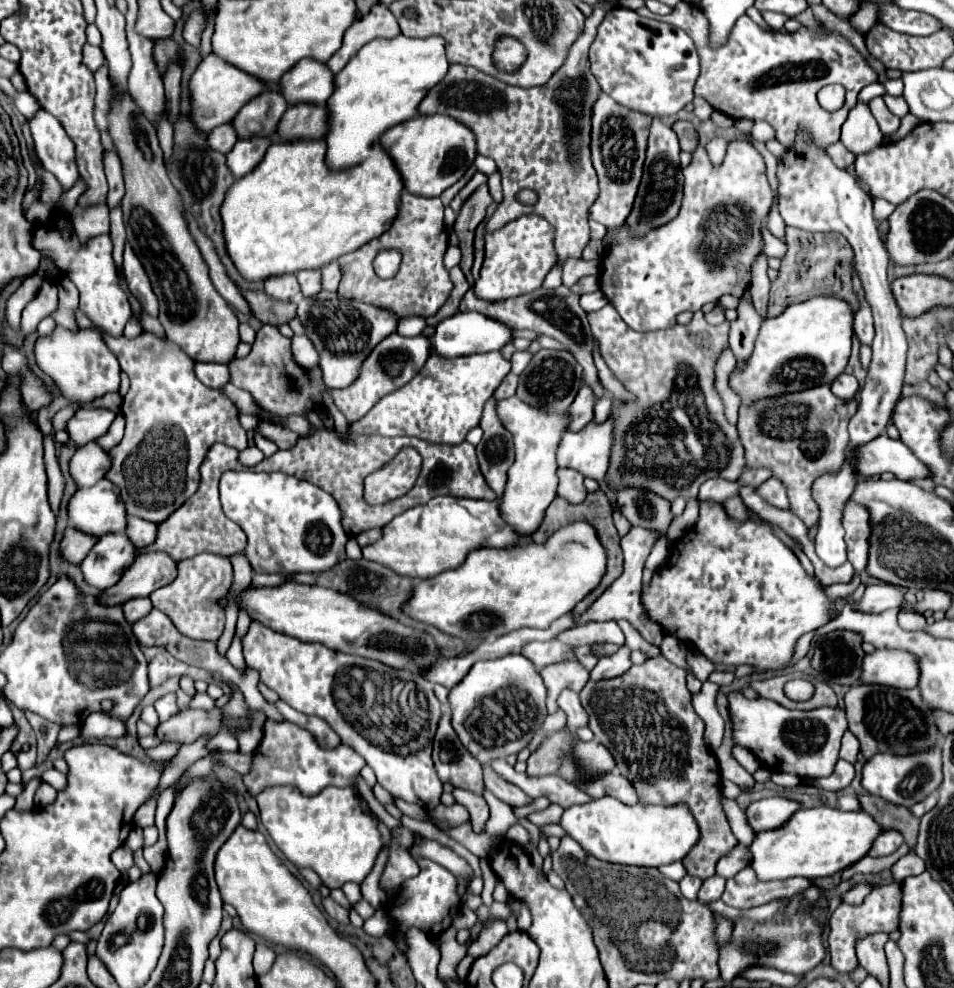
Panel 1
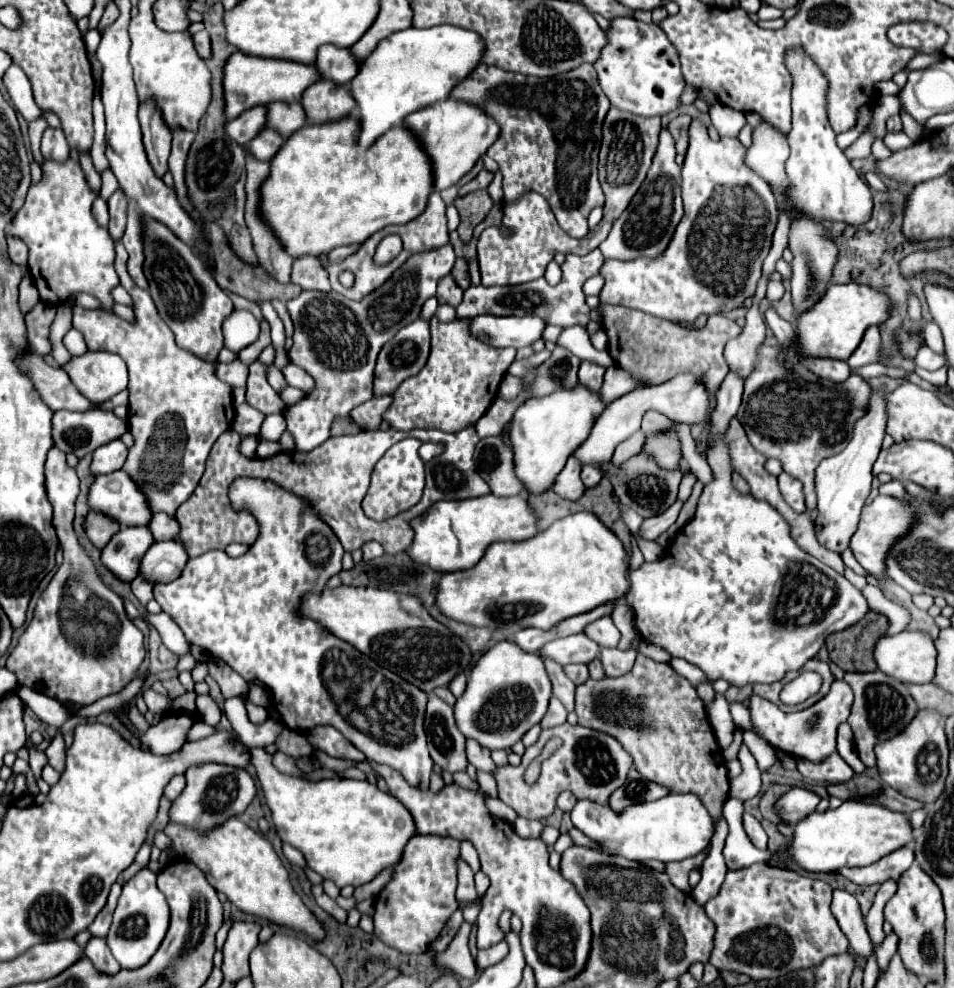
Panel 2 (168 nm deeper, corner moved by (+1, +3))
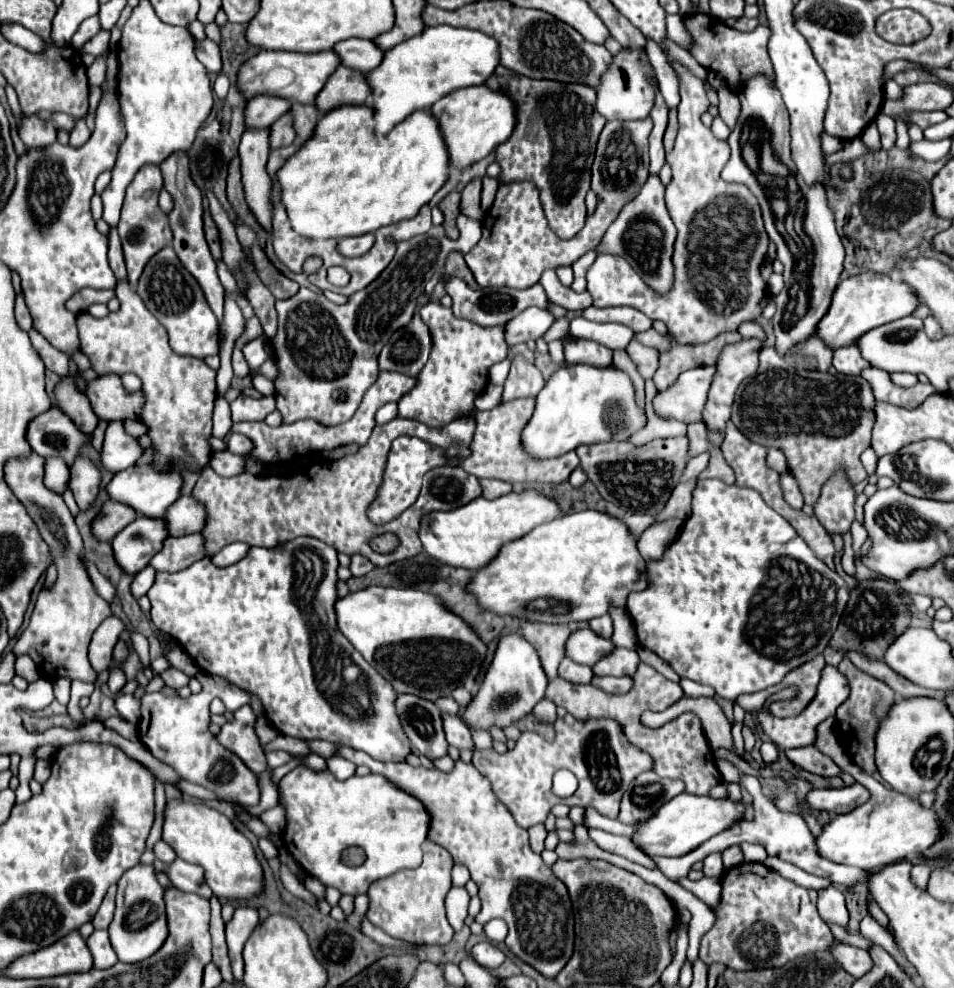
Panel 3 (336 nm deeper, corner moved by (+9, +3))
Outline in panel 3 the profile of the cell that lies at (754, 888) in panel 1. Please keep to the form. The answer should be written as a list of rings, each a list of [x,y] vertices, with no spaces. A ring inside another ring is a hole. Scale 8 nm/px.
[[[741,863],[731,867],[721,877],[721,899],[713,909],[715,925],[701,937],[699,959],[705,965],[723,963],[735,971],[753,971],[761,967],[783,967],[785,963],[809,955],[813,951],[825,951],[835,943],[835,937],[829,925],[817,913],[817,891],[795,885],[789,879],[783,879],[769,867],[761,863]]]

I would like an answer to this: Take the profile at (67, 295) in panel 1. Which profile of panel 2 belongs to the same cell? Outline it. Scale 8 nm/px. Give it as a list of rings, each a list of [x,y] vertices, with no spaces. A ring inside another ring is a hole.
[[[69,329],[69,331],[67,331],[67,335],[63,337],[63,345],[65,345],[67,351],[69,351],[71,355],[75,355],[75,357],[87,353],[85,339],[83,339],[83,335],[81,335],[77,329]]]

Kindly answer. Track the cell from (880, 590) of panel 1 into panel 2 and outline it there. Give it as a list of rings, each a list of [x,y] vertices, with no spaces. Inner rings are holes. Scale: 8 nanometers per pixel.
[[[727,375],[717,391],[717,407],[711,413],[707,463],[713,469],[713,481],[705,485],[695,517],[677,533],[665,555],[653,563],[643,563],[629,573],[631,589],[625,597],[635,611],[635,627],[643,641],[665,649],[671,657],[681,657],[697,665],[707,679],[725,679],[735,687],[775,683],[781,681],[785,673],[799,671],[819,653],[831,633],[851,627],[861,615],[865,615],[865,611],[869,611],[869,605],[857,587],[819,559],[813,559],[793,541],[789,523],[779,511],[753,495],[739,493],[731,485],[731,457],[723,437],[729,421],[737,415],[741,393],[743,381],[737,379],[737,375]],[[787,575],[791,575],[793,583],[815,583],[817,619],[807,625],[775,623],[775,609]]]

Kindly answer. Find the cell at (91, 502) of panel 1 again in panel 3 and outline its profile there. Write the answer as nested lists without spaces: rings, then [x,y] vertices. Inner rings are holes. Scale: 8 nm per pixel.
[[[133,465],[127,467],[125,471],[119,471],[105,487],[105,493],[109,499],[117,503],[125,503],[127,507],[133,507],[139,517],[151,517],[151,519],[161,519],[171,503],[177,501],[179,491],[183,487],[183,479],[177,471],[155,471],[151,465]]]

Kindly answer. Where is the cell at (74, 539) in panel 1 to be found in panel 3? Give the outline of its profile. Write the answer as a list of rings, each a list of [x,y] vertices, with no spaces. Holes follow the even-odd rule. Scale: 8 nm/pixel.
[[[105,501],[99,517],[93,519],[91,529],[99,541],[111,541],[121,529],[125,529],[133,519],[135,511],[117,501]]]

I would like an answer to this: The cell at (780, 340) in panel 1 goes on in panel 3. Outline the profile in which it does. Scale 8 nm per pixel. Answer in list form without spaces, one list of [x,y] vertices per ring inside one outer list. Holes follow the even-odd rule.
[[[861,273],[857,277],[849,277],[841,281],[835,287],[829,311],[825,313],[821,323],[817,323],[815,337],[819,337],[831,351],[849,347],[861,335],[865,335],[865,331],[871,331],[873,327],[907,317],[915,311],[915,307],[917,307],[917,295],[907,283],[895,281],[879,273]]]

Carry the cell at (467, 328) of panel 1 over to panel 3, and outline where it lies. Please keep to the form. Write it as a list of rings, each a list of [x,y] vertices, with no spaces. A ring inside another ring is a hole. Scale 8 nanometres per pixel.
[[[529,307],[505,325],[505,341],[509,347],[513,347],[527,343],[529,339],[539,339],[553,325],[553,321],[553,313],[539,307]]]

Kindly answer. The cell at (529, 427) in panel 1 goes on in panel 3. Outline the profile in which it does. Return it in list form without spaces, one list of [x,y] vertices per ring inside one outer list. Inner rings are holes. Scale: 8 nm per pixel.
[[[561,367],[535,401],[535,411],[521,431],[521,447],[531,459],[555,459],[579,445],[599,441],[625,441],[647,423],[645,413],[635,405],[631,379],[617,367]]]

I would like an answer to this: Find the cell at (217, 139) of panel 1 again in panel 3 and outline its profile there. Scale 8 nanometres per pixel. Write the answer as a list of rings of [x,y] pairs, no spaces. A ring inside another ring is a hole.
[[[257,95],[253,97],[245,107],[245,127],[269,127],[273,121],[277,121],[281,115],[285,115],[291,107],[291,101],[269,97],[269,95]]]

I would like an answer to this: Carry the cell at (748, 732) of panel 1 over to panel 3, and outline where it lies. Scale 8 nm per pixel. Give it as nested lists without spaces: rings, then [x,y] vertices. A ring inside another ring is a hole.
[[[827,665],[823,669],[823,675],[821,675],[821,681],[819,681],[819,691],[817,695],[813,697],[813,701],[797,715],[797,717],[789,717],[789,719],[781,719],[781,717],[775,717],[769,713],[767,707],[761,707],[761,711],[757,711],[757,721],[763,729],[763,733],[783,751],[787,749],[795,749],[795,747],[807,747],[807,745],[815,745],[815,739],[817,739],[817,725],[821,721],[825,721],[827,717],[835,715],[835,709],[847,699],[849,695],[849,687],[847,687],[847,679],[837,671],[837,667],[831,667]]]

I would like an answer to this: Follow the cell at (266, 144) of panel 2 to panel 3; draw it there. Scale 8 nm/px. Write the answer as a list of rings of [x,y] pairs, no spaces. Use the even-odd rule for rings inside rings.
[[[285,113],[269,127],[269,147],[271,151],[277,147],[287,147],[293,143],[293,139],[295,139],[295,131],[291,127],[291,115]]]

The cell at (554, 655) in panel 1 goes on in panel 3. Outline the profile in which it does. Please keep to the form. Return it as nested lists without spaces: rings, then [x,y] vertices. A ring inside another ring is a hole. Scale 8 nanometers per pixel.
[[[589,627],[573,631],[565,641],[565,657],[589,667],[593,667],[611,649],[613,649],[611,639],[603,639],[595,635]]]

